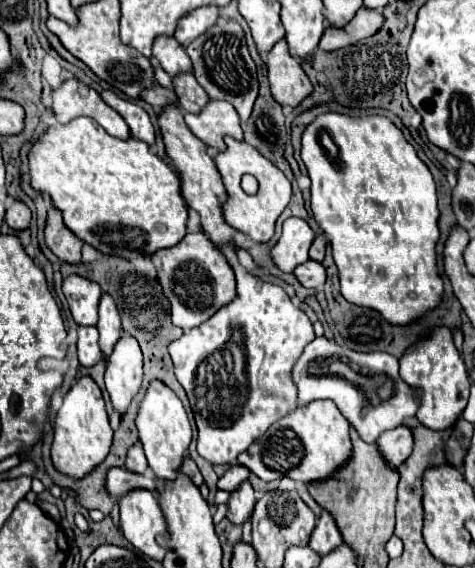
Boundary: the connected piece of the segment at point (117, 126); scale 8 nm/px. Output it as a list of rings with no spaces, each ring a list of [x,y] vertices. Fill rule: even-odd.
[[[76,78],[62,82],[62,86],[54,90],[52,100],[52,110],[60,124],[70,124],[74,118],[88,116],[96,120],[110,136],[120,140],[130,138],[128,124],[120,118],[120,114],[116,114],[94,88]]]

